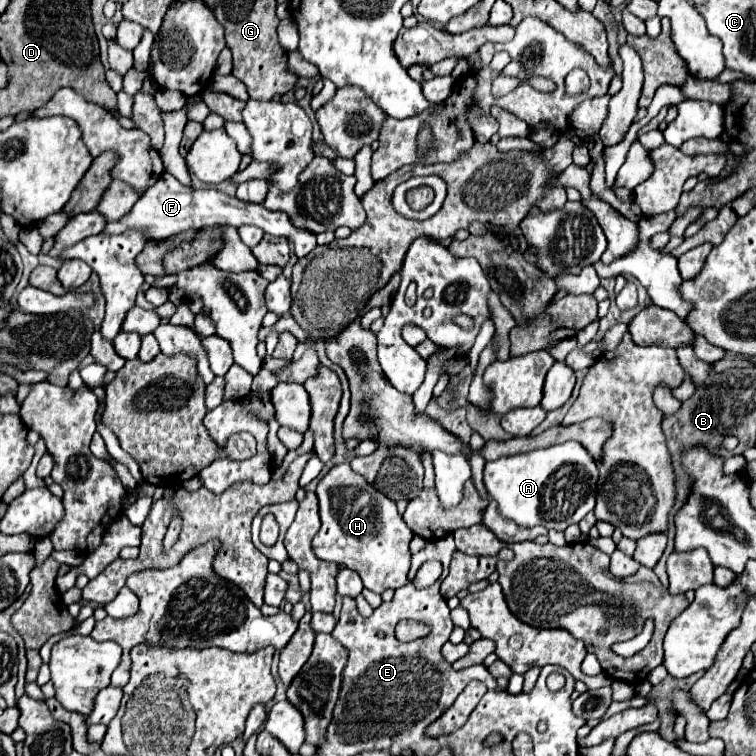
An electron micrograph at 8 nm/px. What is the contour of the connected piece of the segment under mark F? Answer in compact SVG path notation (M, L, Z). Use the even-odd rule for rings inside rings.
M164 172L160 180L140 196L140 200L132 206L130 214L126 214L126 218L120 218L118 222L108 222L102 234L122 234L122 230L142 230L146 236L160 240L188 228L202 230L202 228L212 228L216 224L230 224L230 226L252 224L252 226L262 228L266 234L284 236L294 242L298 258L310 254L310 250L316 246L316 234L310 234L310 230L298 230L298 226L294 226L290 218L286 218L286 214L266 210L264 204L242 202L218 190L194 190L190 186L182 186L168 172Z

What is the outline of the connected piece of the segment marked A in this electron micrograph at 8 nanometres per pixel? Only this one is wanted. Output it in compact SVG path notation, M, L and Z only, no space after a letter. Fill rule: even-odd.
M564 442L564 444L550 446L550 448L532 450L526 454L504 456L500 460L486 462L486 466L484 466L484 484L486 484L490 498L496 500L498 512L504 518L508 518L524 528L546 526L546 528L554 528L554 530L566 530L570 524L580 522L590 510L594 510L596 480L598 480L598 468L594 464L594 458L578 442ZM558 468L560 468L560 476L552 476Z

